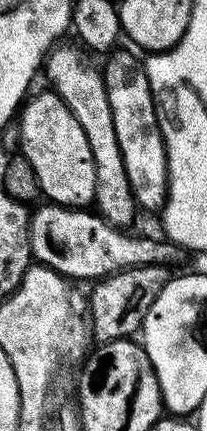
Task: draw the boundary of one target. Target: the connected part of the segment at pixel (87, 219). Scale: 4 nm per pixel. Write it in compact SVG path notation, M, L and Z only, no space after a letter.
M45 205L39 211L35 210L30 217L30 254L41 266L51 267L59 275L67 280L90 279L97 281L108 275L114 275L117 271L123 271L129 267L148 267L151 265L171 265L178 263L184 256L183 248L178 244L158 239L145 239L138 235L133 239L130 233L123 228L113 227L107 223L101 215L90 209L71 209L57 205Z

